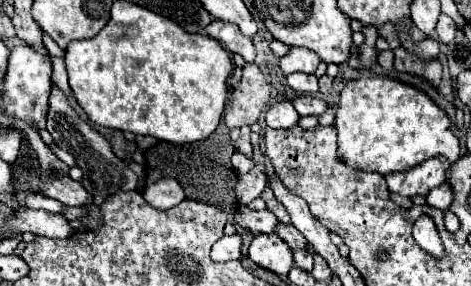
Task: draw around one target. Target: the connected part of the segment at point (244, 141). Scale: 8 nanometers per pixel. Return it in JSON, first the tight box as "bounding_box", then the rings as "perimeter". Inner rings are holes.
{"bounding_box":[233,127,253,157],"perimeter":[[[243,127],[243,129],[241,129],[239,139],[233,143],[233,145],[235,145],[235,149],[237,149],[237,151],[241,151],[243,155],[247,155],[247,157],[251,157],[251,155],[253,155],[253,147],[251,147],[249,135],[251,135],[251,129],[249,129],[249,127]]]}

